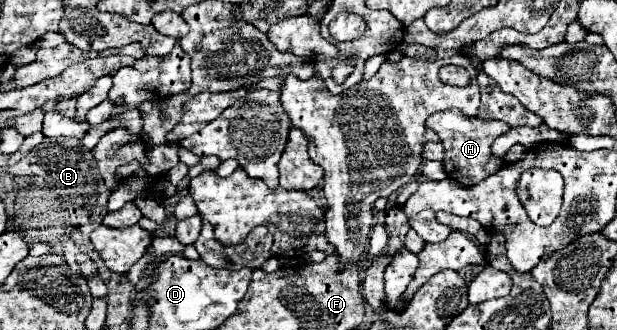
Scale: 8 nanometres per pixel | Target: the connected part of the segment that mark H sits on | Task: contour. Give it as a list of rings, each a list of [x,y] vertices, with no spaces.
[[[446,110],[446,112],[438,112],[432,114],[426,120],[426,126],[430,130],[434,130],[440,138],[440,142],[444,144],[444,170],[448,174],[448,178],[456,180],[462,186],[474,186],[480,180],[488,178],[490,174],[498,172],[502,168],[502,160],[496,158],[492,154],[492,142],[494,138],[498,138],[500,134],[508,132],[510,126],[506,122],[486,122],[480,118],[468,118],[458,110]]]

